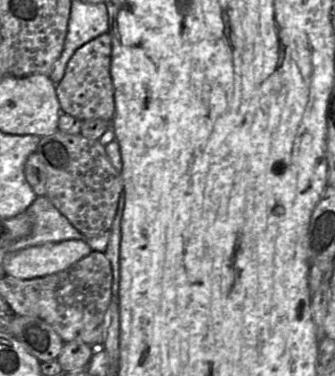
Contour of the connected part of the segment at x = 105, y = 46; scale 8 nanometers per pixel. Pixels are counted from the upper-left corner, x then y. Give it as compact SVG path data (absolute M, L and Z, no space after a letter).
M105 32L78 48L69 59L56 95L61 112L80 120L103 119L112 122L115 114L114 86L110 72L111 36Z

